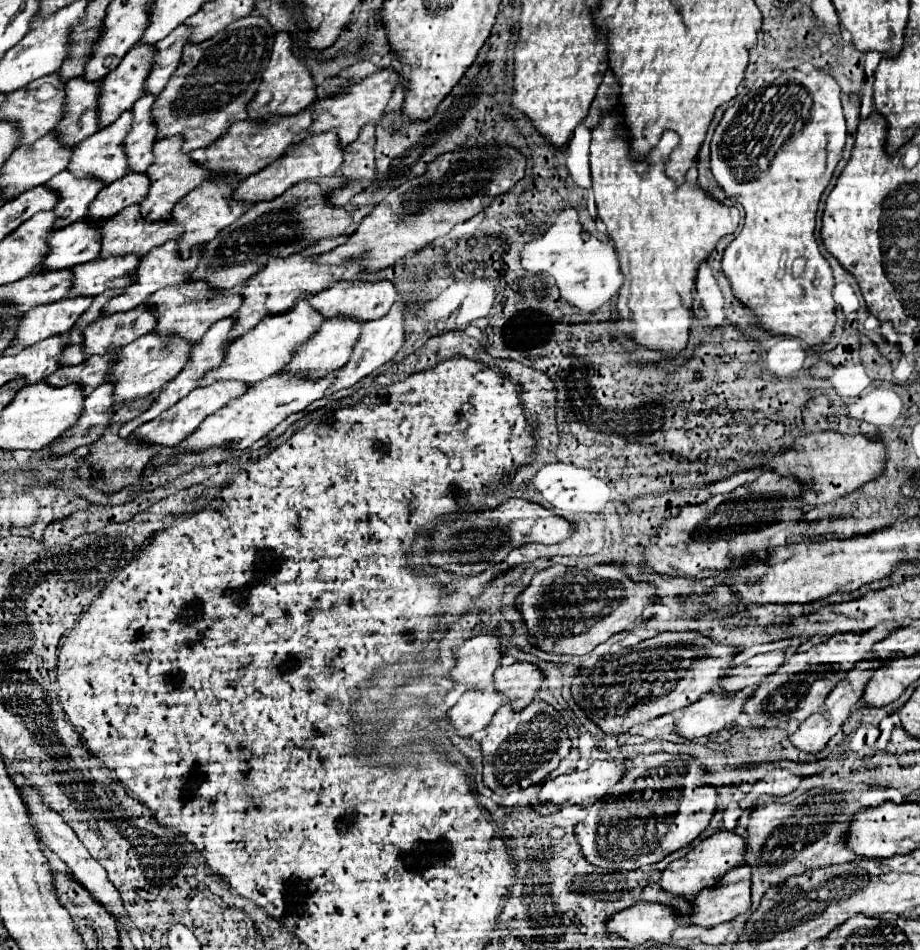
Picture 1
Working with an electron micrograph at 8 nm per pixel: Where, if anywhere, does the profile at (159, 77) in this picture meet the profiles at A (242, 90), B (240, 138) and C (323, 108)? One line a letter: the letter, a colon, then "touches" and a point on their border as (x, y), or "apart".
A: touches (176, 69)
B: apart
C: apart

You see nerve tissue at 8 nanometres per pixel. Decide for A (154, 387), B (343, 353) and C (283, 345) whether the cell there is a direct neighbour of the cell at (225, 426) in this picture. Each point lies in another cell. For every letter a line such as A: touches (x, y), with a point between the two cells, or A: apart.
A: apart
B: touches (304, 375)
C: touches (266, 377)

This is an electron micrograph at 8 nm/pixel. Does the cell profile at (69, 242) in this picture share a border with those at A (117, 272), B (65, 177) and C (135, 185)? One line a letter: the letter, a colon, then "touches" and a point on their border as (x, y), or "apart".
A: touches (86, 261)
B: touches (70, 224)
C: touches (93, 220)

